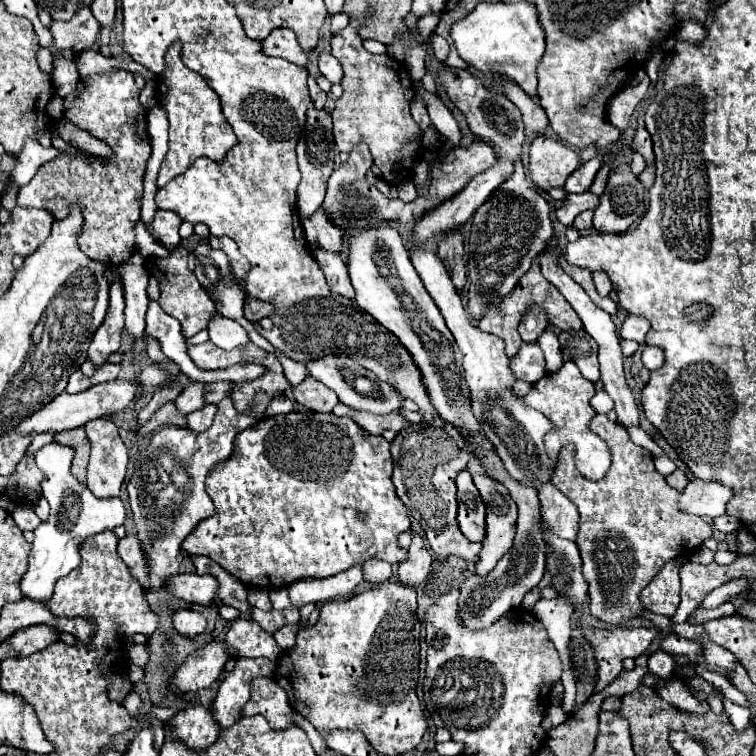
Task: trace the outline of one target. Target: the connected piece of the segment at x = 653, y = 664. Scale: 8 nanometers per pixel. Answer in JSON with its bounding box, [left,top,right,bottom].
[648,650,675,678]

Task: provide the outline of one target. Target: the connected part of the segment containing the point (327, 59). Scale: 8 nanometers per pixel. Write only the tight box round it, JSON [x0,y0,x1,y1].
[318,52,343,84]

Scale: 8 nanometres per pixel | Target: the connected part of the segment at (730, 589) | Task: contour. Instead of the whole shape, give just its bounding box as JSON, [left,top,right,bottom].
[699,580,755,608]

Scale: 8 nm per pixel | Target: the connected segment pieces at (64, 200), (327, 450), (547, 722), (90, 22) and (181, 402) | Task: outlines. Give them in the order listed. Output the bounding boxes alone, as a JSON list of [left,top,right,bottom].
[[17,70,151,264],[181,412,411,590],[543,706,567,730],[49,2,101,60],[175,382,203,414]]

